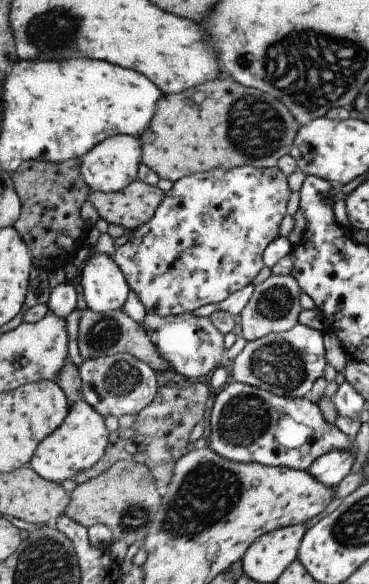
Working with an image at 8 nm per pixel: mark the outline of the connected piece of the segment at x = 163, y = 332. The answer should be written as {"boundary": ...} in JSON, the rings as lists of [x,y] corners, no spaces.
{"boundary":[[[191,312],[167,316],[144,314],[139,324],[153,347],[156,348],[156,353],[169,366],[168,373],[180,374],[186,379],[198,379],[218,367],[222,351],[225,350],[223,335],[207,317],[197,317]]]}

